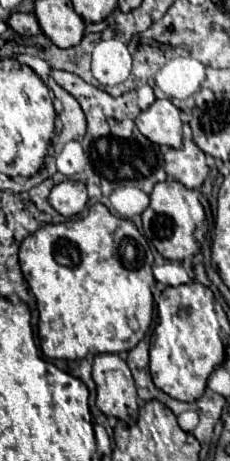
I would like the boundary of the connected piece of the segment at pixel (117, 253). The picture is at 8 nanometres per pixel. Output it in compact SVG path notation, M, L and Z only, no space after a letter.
M93 204L85 218L63 224L47 224L27 236L19 248L19 262L37 300L40 350L44 357L75 360L85 358L91 352L121 354L129 352L145 336L153 314L153 254L147 240L139 234L131 220L113 216L103 204Z

